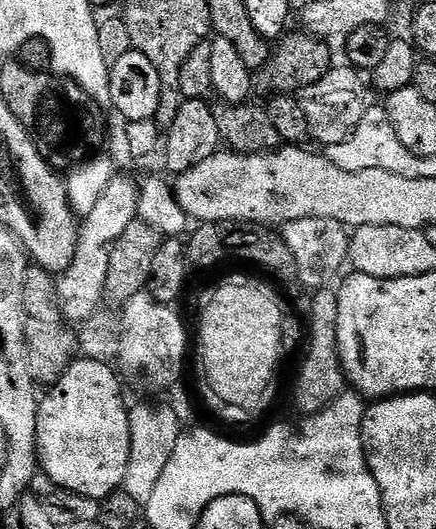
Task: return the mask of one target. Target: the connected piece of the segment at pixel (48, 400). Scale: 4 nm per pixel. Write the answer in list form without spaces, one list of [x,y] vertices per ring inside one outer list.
[[[75,359],[66,368],[63,376],[47,391],[50,393],[41,397],[38,405],[38,459],[41,471],[52,478],[52,482],[64,486],[64,490],[84,494],[99,502],[123,487],[129,460],[130,408],[122,397],[122,384],[113,370],[111,365],[104,362]]]

